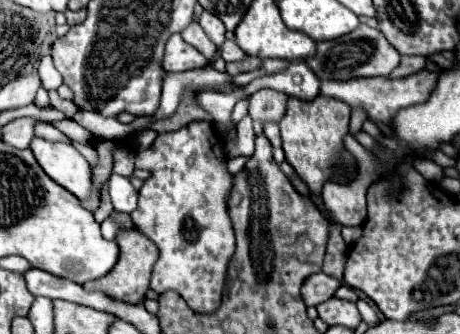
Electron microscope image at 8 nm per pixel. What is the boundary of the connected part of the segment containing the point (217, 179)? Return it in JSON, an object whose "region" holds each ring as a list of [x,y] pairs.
{"region":[[[190,123],[174,133],[160,133],[154,141],[154,147],[150,149],[144,149],[136,155],[136,169],[152,169],[152,177],[144,181],[144,187],[140,189],[140,197],[138,197],[138,207],[136,211],[130,215],[134,225],[150,239],[156,243],[158,247],[158,261],[154,263],[154,269],[152,269],[152,279],[150,279],[150,289],[156,291],[158,295],[168,291],[168,289],[174,289],[174,287],[190,287],[190,307],[192,309],[198,309],[198,313],[210,313],[210,311],[216,311],[218,303],[220,303],[220,297],[222,297],[222,287],[224,287],[224,279],[226,279],[226,269],[228,269],[228,261],[234,253],[234,231],[232,231],[232,223],[230,223],[230,217],[228,217],[228,211],[226,211],[226,195],[230,195],[230,187],[232,187],[232,175],[226,171],[226,155],[222,151],[222,145],[224,145],[224,139],[214,131],[212,123]]]}

